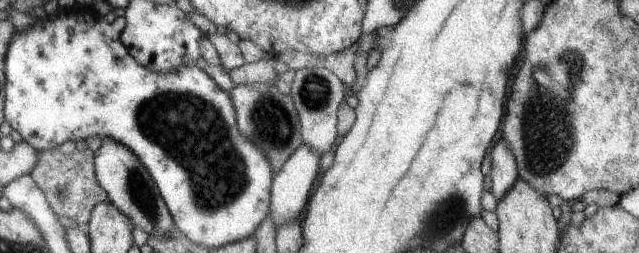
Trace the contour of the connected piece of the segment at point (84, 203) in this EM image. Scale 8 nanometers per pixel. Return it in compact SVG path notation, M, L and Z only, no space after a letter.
M55 149L39 152L37 166L29 172L37 188L45 195L55 216L65 216L75 223L88 223L91 209L97 203L109 202L107 193L98 185L94 173L94 153L90 149L63 154Z

